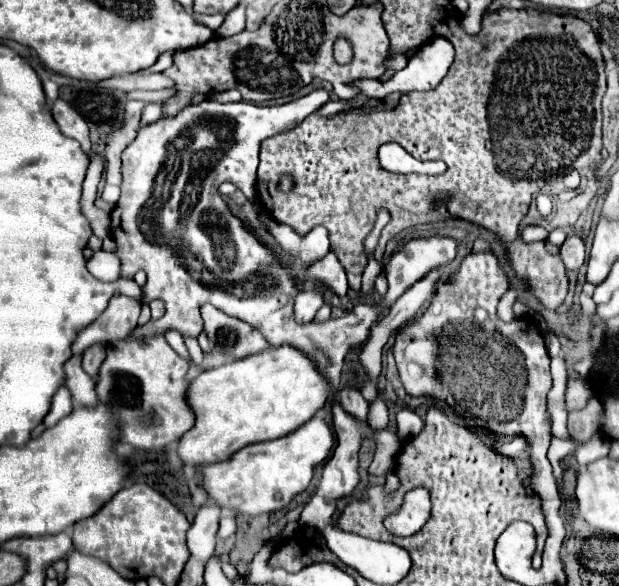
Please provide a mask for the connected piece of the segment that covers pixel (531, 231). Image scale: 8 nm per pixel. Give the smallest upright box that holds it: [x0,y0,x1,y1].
[521,224,548,243]

